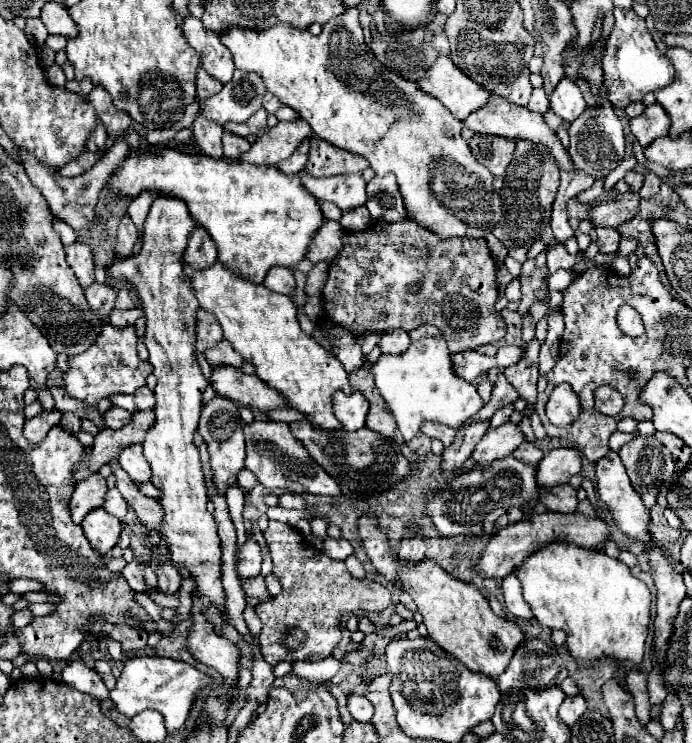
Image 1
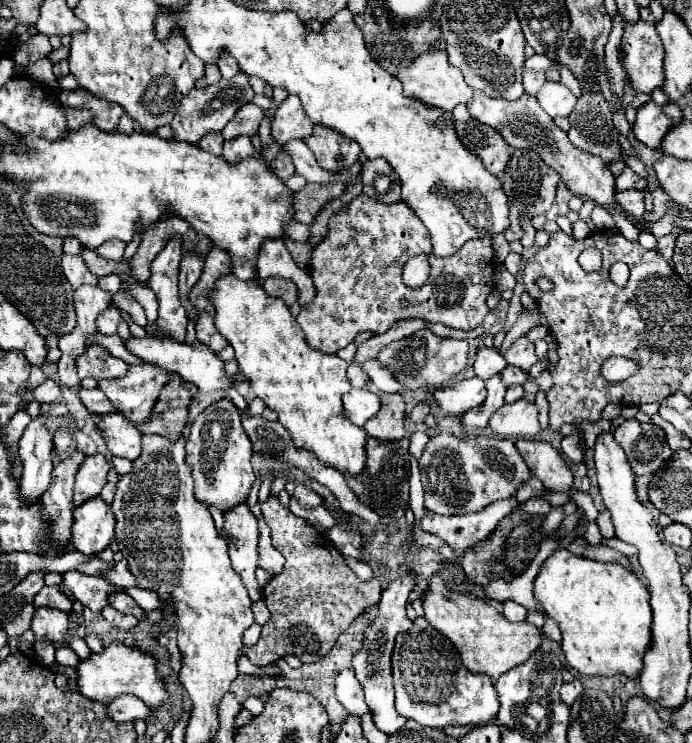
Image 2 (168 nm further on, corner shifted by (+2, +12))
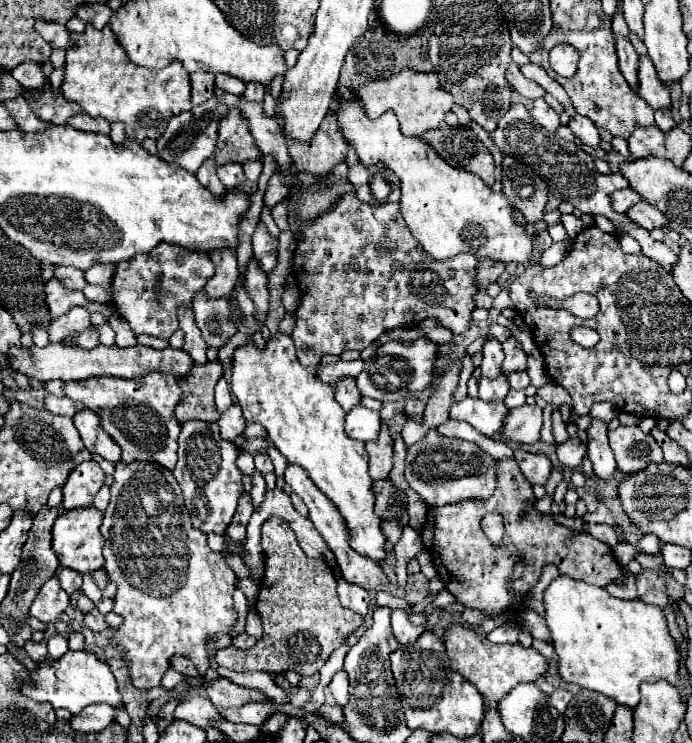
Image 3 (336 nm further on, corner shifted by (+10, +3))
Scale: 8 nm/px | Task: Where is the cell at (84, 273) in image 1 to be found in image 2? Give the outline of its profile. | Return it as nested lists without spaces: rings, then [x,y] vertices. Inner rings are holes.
[[[62,256],[62,270],[66,280],[70,282],[70,286],[76,290],[82,284],[90,284],[90,286],[98,286],[98,278],[90,276],[90,272],[86,272],[86,264],[82,264],[82,256]]]

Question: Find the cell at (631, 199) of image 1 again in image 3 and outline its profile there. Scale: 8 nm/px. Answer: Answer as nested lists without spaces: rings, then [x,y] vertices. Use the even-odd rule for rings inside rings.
[[[638,201],[636,205],[632,205],[626,213],[636,225],[644,227],[644,229],[654,229],[654,227],[666,227],[668,221],[662,213],[658,213],[658,209],[654,209],[650,203],[646,201]]]

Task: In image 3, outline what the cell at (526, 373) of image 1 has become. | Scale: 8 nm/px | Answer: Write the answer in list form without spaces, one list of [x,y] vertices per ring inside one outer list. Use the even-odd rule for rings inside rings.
[[[508,337],[504,343],[504,363],[502,363],[502,373],[508,375],[512,371],[524,371],[526,369],[526,353],[522,351],[520,343],[514,337]]]

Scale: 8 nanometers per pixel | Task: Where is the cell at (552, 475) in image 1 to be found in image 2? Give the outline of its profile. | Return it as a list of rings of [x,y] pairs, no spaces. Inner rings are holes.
[[[570,434],[562,440],[562,452],[572,462],[584,462],[584,446],[580,446],[580,434]]]

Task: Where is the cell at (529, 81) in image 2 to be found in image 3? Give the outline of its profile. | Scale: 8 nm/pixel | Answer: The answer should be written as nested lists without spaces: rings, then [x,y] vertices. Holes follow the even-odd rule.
[[[510,63],[510,67],[508,67],[508,71],[506,71],[506,79],[508,79],[508,83],[522,95],[522,97],[528,97],[528,99],[538,99],[538,97],[542,97],[546,91],[536,83],[536,81],[530,81],[530,79],[526,79],[522,73],[520,73],[520,69],[518,69],[518,65],[516,63]]]

